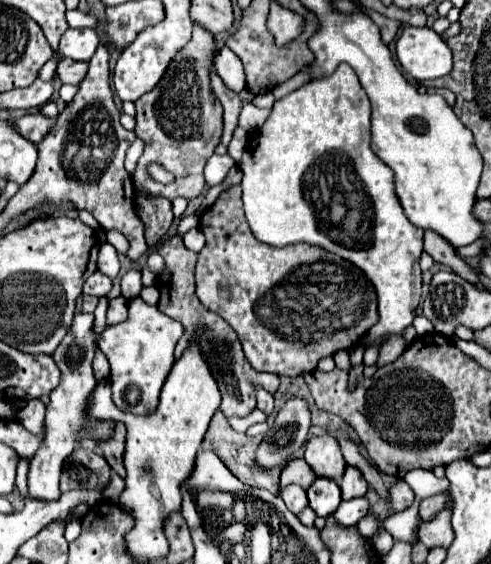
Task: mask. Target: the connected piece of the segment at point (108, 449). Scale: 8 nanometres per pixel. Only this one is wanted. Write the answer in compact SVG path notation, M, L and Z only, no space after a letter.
M116 423L114 435L110 435L108 441L100 443L100 449L102 449L104 459L108 461L108 465L110 465L120 477L126 477L126 469L124 469L124 465L122 465L124 439L126 439L126 427L124 427L124 423Z

